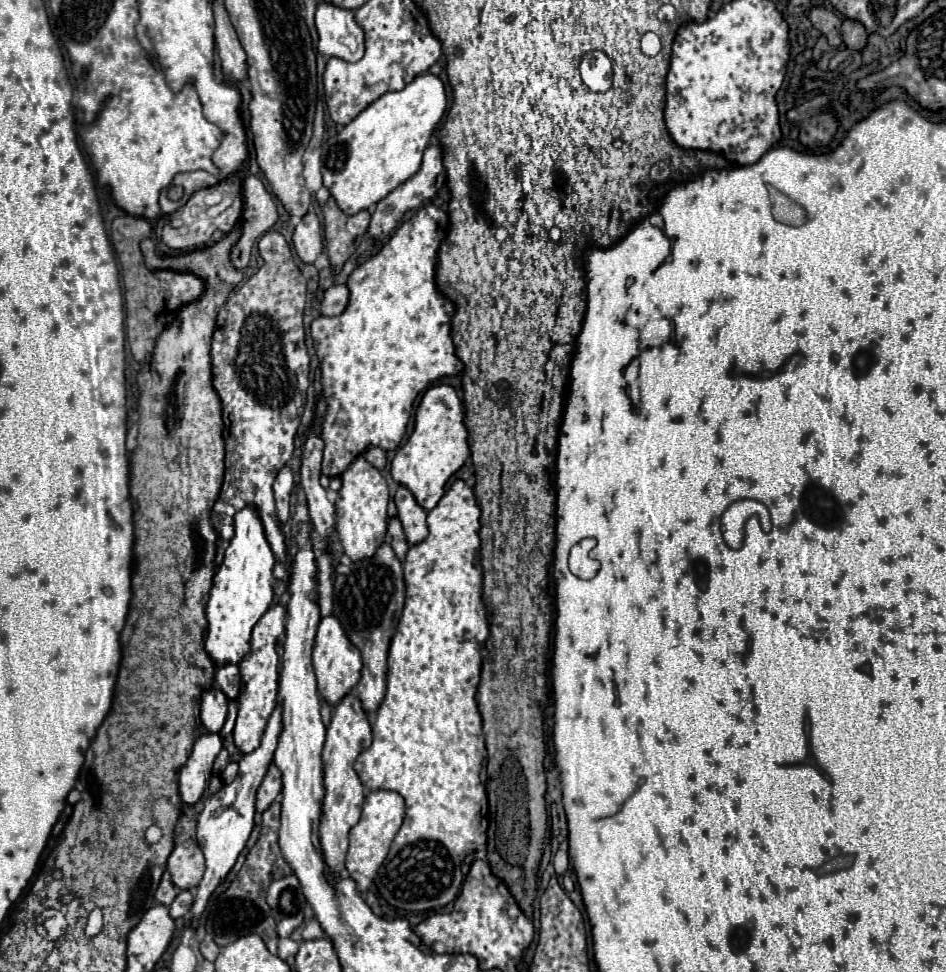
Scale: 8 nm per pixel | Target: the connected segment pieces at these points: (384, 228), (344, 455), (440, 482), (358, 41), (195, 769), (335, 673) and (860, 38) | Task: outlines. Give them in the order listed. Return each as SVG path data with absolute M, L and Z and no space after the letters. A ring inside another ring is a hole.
M429 146L423 154L423 164L419 168L419 172L415 176L411 176L407 182L403 182L401 186L397 186L393 192L389 192L383 200L377 202L377 210L375 214L371 216L371 224L369 224L369 230L367 234L373 236L375 240L381 240L381 238L387 238L393 228L397 226L397 222L403 218L405 212L413 210L413 208L419 208L427 198L431 198L435 192L437 192L437 176L443 174L445 168L443 168L443 162L441 162L441 148L439 146Z
M427 204L411 220L403 222L399 230L393 232L389 242L367 262L359 264L349 280L349 304L345 312L331 318L317 318L311 322L311 336L315 354L321 368L321 388L327 402L327 410L321 422L323 448L323 474L329 478L341 476L349 464L361 456L371 446L383 450L397 450L401 444L407 424L411 418L413 402L431 382L445 376L455 376L463 370L463 362L455 356L455 346L451 340L451 316L455 306L435 286L435 262L437 248L447 236L449 216ZM337 412L347 412L347 422L339 424L335 420Z
M431 386L415 412L415 430L407 444L401 446L391 462L391 476L399 486L405 486L427 512L437 506L445 494L449 478L469 458L467 430L463 428L463 404L451 386Z
M319 2L315 12L315 26L319 32L317 50L327 58L341 58L357 62L365 54L365 32L355 22L353 10L343 10L333 4Z
M203 734L197 738L187 764L179 770L179 794L185 804L195 804L201 798L221 748L223 742L219 734Z
M333 616L321 618L321 622L319 622L317 636L315 636L315 648L313 648L313 668L315 668L315 676L317 676L317 690L319 690L321 698L331 706L337 706L361 678L359 650L347 640L339 620L335 620Z
M845 20L841 26L841 36L847 48L851 50L863 50L867 46L867 30L863 28L863 24L855 22L855 20Z

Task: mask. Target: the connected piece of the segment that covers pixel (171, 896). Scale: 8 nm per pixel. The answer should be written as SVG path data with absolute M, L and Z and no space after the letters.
M165 876L165 878L161 880L157 892L155 892L155 900L157 900L159 904L163 904L163 906L169 906L169 904L175 900L175 896L177 896L177 888L171 884L169 876Z

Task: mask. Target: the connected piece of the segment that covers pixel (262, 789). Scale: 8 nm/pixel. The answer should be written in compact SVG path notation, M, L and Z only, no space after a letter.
M271 764L257 790L257 812L265 812L277 800L279 792L281 792L281 772L275 768L275 764Z

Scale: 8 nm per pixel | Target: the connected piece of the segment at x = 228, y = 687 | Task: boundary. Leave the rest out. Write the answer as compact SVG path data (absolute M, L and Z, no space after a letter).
M227 664L227 666L219 668L215 680L219 682L223 694L225 694L229 700L237 700L239 688L241 688L241 676L239 676L239 668L237 668L237 666Z

